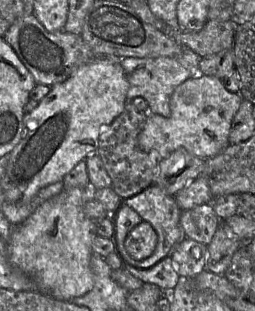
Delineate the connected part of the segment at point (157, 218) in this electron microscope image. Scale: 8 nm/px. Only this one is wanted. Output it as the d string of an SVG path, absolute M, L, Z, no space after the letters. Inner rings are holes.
M152 184L142 192L124 199L122 205L132 208L144 221L149 222L158 236L156 248L148 258L135 260L124 247L117 247L117 252L122 259L135 267L144 269L154 266L169 256L178 245L177 239L181 234L182 210L177 205L174 196L166 193L156 184Z

